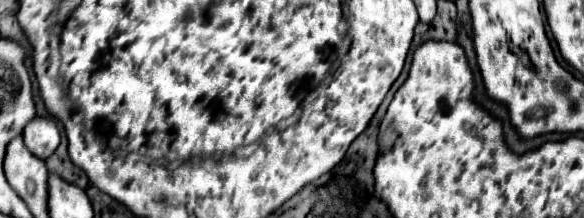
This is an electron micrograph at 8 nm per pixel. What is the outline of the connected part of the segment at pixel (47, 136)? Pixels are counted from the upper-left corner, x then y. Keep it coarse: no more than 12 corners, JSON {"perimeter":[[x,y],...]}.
{"perimeter":[[33,118],[23,142],[47,160],[59,146],[59,130],[49,118]]}

